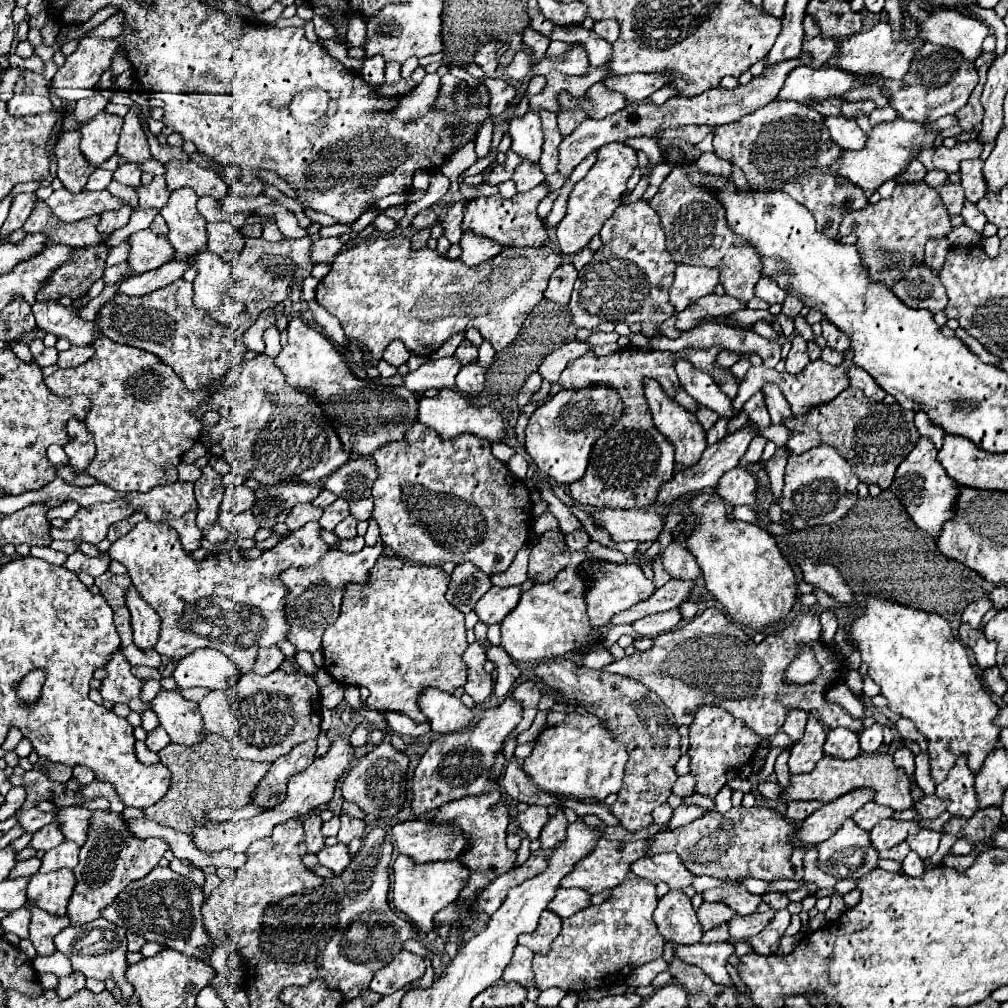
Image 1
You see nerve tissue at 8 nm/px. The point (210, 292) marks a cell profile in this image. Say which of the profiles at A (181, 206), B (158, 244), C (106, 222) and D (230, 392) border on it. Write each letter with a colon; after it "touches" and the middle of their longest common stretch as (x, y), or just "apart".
A: touches (198, 252)
B: apart
C: apart
D: apart

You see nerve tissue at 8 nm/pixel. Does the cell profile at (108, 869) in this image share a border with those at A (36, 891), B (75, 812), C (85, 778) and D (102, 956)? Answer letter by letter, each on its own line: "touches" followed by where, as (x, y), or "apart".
A: touches (72, 891)
B: touches (88, 830)
C: apart
D: touches (85, 923)

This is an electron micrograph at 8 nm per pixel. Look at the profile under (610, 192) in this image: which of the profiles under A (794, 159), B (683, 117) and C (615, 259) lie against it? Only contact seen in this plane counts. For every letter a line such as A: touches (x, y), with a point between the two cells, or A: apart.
A: apart
B: touches (609, 143)
C: touches (608, 218)

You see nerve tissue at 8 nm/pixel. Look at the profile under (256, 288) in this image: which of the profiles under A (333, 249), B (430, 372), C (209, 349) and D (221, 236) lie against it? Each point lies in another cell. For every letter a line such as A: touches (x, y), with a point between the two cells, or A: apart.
A: touches (309, 253)
B: apart
C: touches (261, 299)
D: touches (244, 245)

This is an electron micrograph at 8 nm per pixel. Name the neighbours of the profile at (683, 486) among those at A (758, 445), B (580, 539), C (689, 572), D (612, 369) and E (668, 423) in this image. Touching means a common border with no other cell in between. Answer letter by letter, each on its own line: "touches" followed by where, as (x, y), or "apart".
A: touches (747, 449)
B: apart
C: apart
D: touches (660, 486)
E: touches (698, 460)

